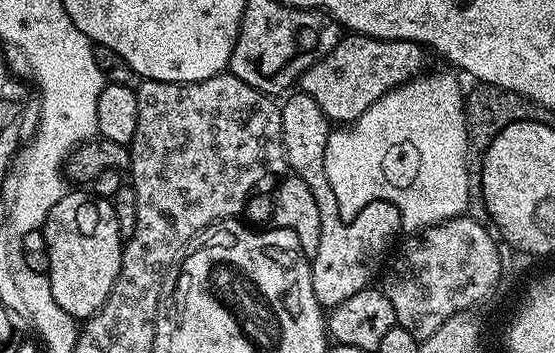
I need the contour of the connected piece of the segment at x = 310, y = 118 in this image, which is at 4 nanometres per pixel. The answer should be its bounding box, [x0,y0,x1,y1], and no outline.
[280,91,402,310]

